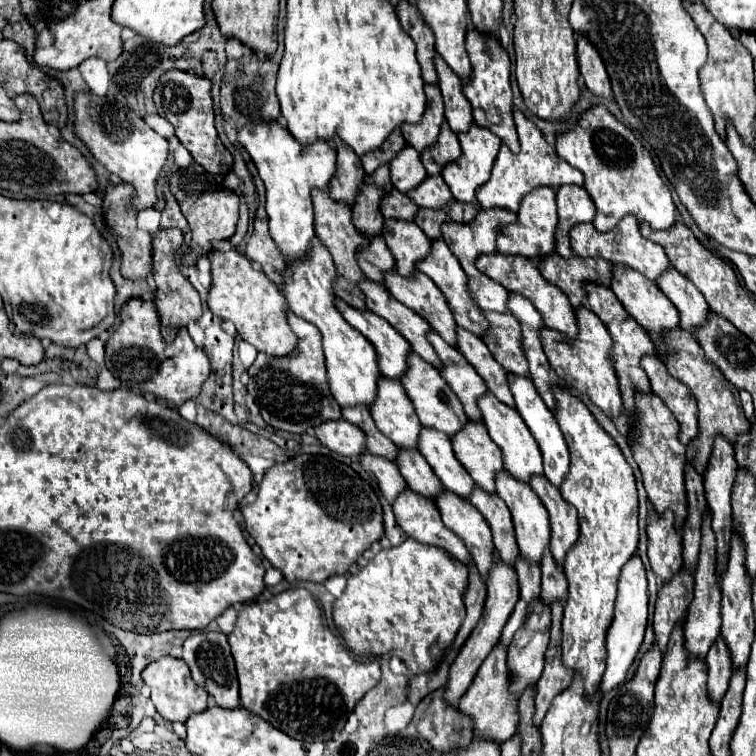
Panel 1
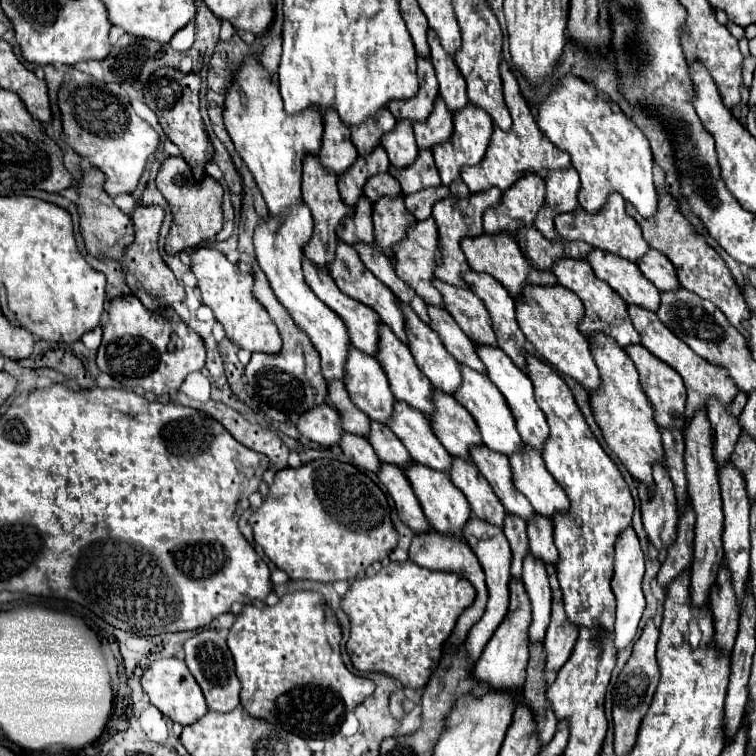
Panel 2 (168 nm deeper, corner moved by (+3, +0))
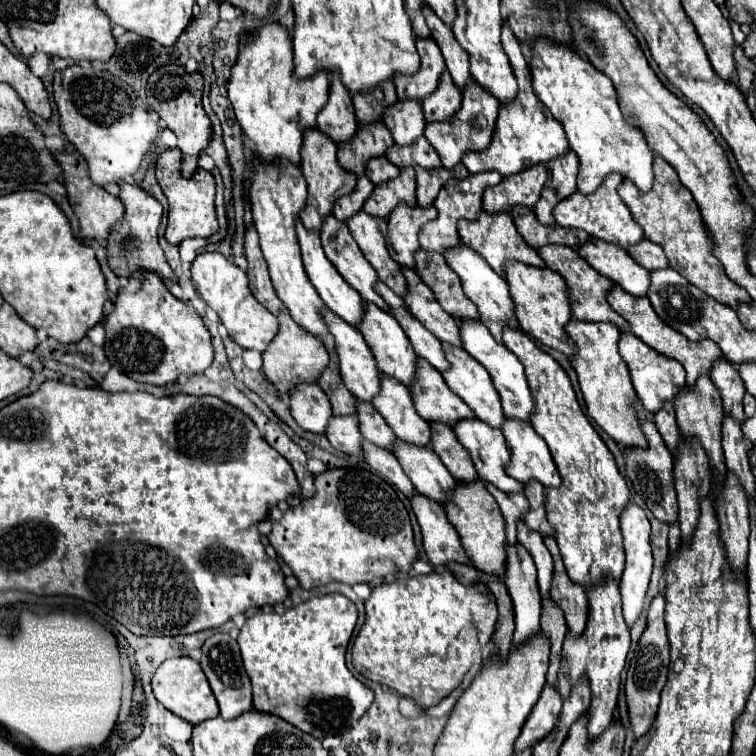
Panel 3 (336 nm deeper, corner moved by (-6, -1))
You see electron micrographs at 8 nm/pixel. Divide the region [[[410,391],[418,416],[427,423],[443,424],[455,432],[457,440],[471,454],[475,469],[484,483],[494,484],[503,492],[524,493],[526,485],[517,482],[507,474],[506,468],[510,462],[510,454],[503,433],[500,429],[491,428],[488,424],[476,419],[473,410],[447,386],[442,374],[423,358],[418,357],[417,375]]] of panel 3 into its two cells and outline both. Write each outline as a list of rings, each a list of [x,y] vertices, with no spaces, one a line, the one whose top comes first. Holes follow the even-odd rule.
[[[418,357],[417,375],[410,391],[418,416],[427,423],[439,423],[452,429],[461,420],[476,419],[473,410],[447,386],[442,374],[423,358]]]
[[[469,419],[461,420],[458,424],[455,424],[452,430],[455,432],[457,440],[471,454],[471,459],[475,463],[475,469],[484,483],[494,484],[495,487],[503,490],[503,492],[524,493],[526,485],[517,482],[512,476],[507,474],[506,468],[510,462],[510,454],[500,429],[491,428],[491,426],[478,419]]]

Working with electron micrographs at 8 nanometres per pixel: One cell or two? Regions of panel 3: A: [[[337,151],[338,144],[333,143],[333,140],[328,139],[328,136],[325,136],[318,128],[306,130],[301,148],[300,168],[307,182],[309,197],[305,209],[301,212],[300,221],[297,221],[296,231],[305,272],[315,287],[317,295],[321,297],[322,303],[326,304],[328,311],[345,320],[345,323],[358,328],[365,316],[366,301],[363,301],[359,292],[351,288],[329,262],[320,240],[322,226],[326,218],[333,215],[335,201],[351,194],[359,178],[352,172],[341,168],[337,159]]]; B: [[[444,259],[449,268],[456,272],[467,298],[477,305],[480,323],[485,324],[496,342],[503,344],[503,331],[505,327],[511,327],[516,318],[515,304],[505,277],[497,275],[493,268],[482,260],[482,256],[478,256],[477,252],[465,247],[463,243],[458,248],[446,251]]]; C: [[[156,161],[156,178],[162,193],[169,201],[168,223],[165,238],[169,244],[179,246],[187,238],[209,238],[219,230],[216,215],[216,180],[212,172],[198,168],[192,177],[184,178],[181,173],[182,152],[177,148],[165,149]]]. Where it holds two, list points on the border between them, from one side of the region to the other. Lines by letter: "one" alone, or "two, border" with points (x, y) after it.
A: two, border (300, 221), (308, 231), (314, 231), (319, 235)
B: one
C: one

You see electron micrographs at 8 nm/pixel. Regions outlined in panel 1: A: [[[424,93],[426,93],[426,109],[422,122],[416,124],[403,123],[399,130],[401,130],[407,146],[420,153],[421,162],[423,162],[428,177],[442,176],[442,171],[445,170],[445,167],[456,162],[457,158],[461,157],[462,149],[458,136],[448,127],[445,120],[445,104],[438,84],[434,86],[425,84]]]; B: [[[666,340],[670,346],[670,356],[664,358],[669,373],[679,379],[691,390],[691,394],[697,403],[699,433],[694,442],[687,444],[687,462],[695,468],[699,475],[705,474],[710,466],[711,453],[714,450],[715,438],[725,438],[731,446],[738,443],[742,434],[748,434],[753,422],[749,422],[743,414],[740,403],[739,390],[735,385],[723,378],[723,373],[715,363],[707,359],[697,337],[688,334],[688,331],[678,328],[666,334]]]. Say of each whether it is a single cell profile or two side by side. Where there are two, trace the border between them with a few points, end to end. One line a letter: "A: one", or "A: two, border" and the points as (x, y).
A: two, border (445, 121), (440, 126), (437, 141), (432, 146), (424, 149), (421, 154)
B: one

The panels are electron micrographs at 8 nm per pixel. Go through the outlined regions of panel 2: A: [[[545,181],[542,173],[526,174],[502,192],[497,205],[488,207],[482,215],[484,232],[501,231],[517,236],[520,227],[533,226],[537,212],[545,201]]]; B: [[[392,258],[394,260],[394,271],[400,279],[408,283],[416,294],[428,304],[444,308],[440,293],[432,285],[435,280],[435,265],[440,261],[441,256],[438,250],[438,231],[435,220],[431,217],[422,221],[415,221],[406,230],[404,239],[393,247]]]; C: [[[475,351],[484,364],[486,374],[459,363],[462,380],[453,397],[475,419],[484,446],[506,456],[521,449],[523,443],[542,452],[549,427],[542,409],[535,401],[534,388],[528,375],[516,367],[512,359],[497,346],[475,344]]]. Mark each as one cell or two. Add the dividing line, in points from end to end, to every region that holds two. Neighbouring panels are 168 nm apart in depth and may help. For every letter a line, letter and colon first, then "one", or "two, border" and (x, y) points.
A: one
B: one
C: two, border (484, 374), (503, 396), (512, 415), (515, 430), (523, 442)

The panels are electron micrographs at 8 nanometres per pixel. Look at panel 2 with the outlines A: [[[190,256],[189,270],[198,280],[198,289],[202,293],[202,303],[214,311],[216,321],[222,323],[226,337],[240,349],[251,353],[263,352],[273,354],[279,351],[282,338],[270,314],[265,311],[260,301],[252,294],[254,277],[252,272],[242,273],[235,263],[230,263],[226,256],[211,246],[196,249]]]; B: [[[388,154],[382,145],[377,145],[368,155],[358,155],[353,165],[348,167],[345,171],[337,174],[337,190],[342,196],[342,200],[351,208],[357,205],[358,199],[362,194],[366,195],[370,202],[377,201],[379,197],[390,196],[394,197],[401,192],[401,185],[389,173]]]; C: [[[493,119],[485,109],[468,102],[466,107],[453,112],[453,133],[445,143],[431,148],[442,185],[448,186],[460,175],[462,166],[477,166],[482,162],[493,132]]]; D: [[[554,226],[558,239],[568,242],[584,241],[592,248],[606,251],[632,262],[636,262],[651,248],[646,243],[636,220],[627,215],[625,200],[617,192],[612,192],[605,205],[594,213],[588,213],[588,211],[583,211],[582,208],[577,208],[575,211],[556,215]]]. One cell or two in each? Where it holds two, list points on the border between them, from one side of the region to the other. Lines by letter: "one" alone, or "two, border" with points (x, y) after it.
A: one
B: two, border (388, 172), (377, 172), (369, 177), (363, 183), (363, 193)
C: one
D: one

